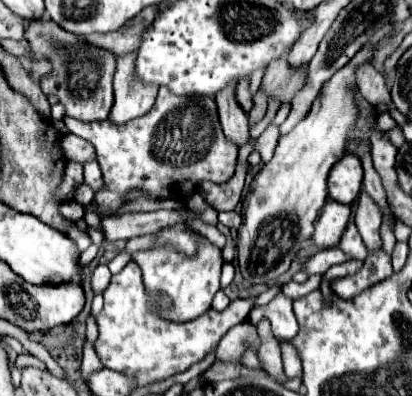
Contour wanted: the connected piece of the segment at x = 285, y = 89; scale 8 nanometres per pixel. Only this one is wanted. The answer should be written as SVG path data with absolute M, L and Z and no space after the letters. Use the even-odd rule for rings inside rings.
M284 55L284 59L276 59L276 63L270 63L262 79L262 87L268 97L280 97L280 101L288 101L300 87L304 87L306 77L308 69L292 69L288 65L288 55Z

